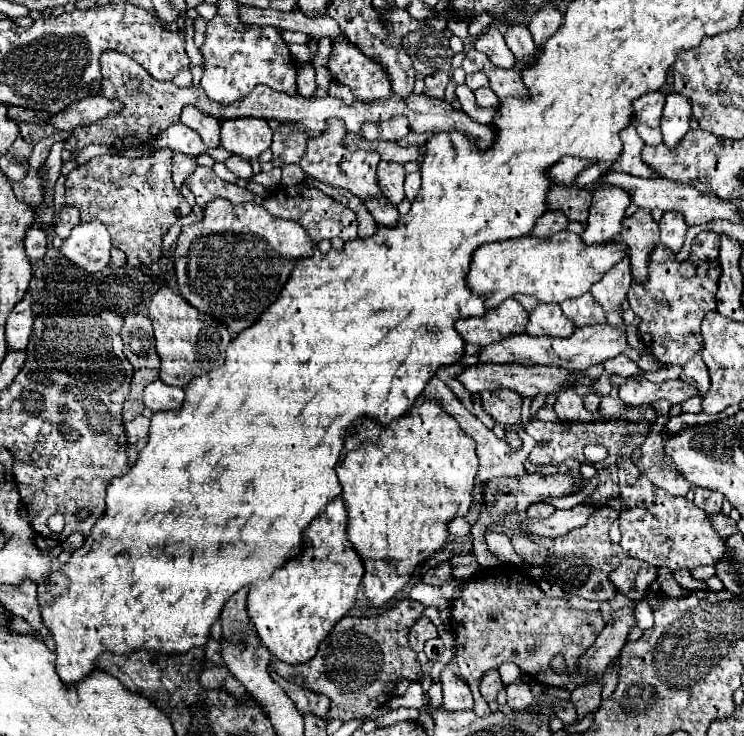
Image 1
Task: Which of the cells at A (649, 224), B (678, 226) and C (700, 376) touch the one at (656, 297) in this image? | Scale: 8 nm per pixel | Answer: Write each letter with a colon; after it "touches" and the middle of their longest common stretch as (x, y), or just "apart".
A: touches (648, 267)
B: touches (668, 247)
C: touches (691, 357)

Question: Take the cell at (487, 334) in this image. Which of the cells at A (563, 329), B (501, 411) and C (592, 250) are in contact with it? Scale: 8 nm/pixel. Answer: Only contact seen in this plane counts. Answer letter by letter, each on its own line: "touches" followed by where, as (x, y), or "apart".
A: touches (527, 323)
B: apart
C: touches (499, 303)

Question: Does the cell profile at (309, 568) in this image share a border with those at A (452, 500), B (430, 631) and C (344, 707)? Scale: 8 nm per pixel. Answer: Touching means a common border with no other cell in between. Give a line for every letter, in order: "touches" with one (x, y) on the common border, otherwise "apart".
A: touches (352, 543)
B: apart
C: touches (316, 650)

